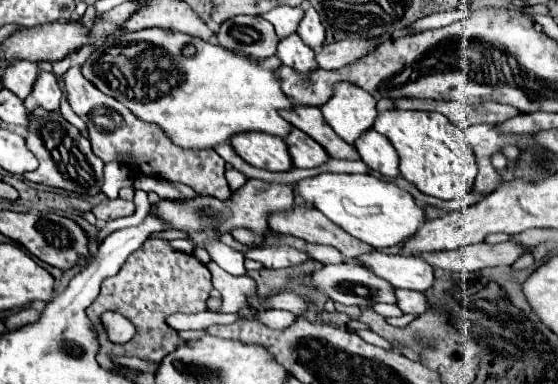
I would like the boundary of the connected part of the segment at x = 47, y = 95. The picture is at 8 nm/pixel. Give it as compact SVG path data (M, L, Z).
M41 71L31 95L25 99L27 111L35 111L37 107L43 107L45 111L57 111L61 101L61 89L53 73Z

